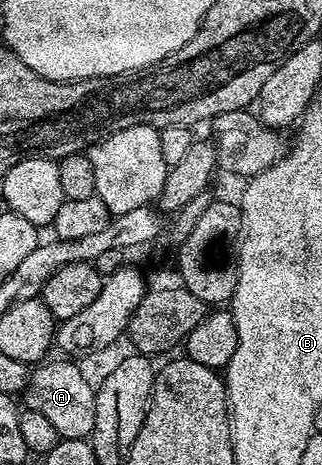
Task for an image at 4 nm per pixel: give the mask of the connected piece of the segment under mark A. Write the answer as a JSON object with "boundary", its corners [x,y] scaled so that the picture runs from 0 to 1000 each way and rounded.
{"boundary":[[[189,772],[121,781],[90,802],[75,837],[78,875],[96,886],[137,890],[137,899],[149,899],[161,916],[174,916],[189,944],[261,946],[286,933],[298,908],[298,834],[273,828],[227,772]]]}

